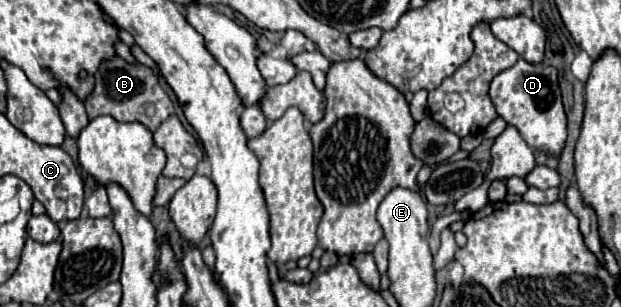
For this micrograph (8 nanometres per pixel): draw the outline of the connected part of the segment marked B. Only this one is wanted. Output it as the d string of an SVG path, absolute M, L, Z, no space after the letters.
M121 57L101 61L101 67L95 71L95 87L85 97L85 109L89 119L99 115L111 115L117 121L139 121L147 125L151 131L159 127L169 115L173 115L173 103L169 95L161 89L159 77L151 67L141 63L129 63Z

